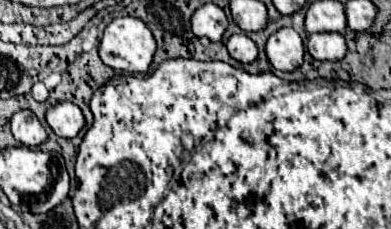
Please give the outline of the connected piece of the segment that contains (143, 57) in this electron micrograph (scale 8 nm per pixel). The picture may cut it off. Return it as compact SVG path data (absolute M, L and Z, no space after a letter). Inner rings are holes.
M136 17L114 19L100 43L100 59L112 69L130 73L146 73L154 51L156 41L152 31Z

